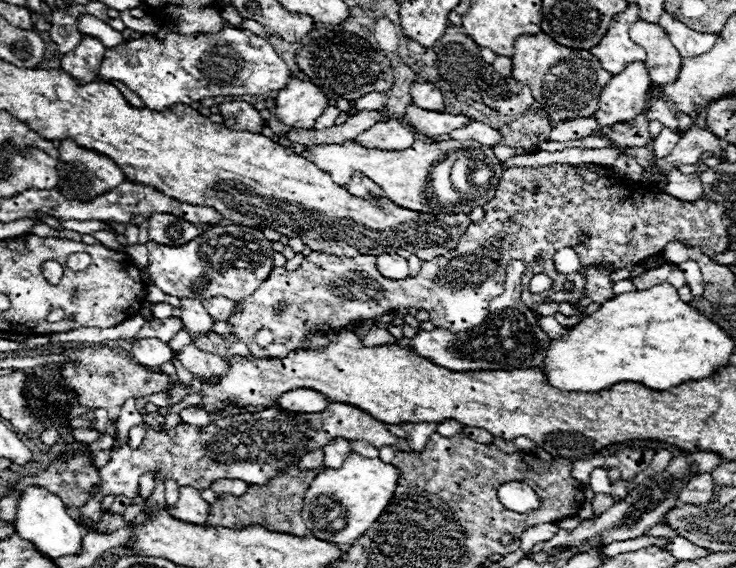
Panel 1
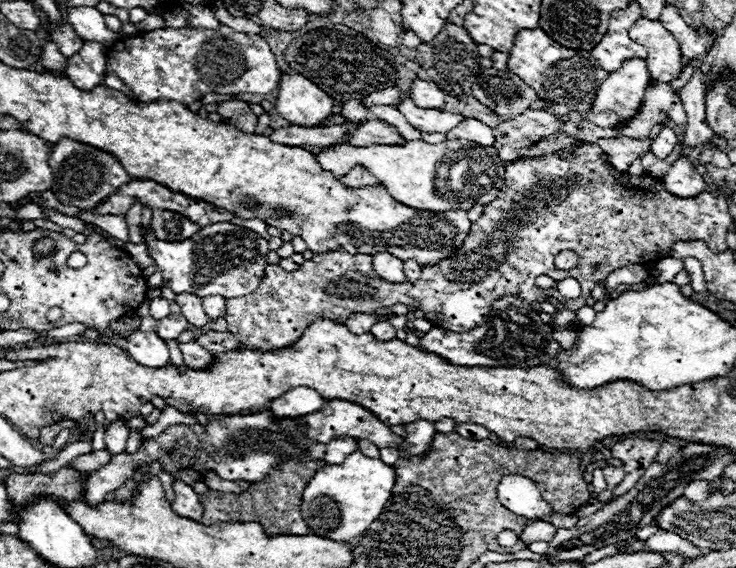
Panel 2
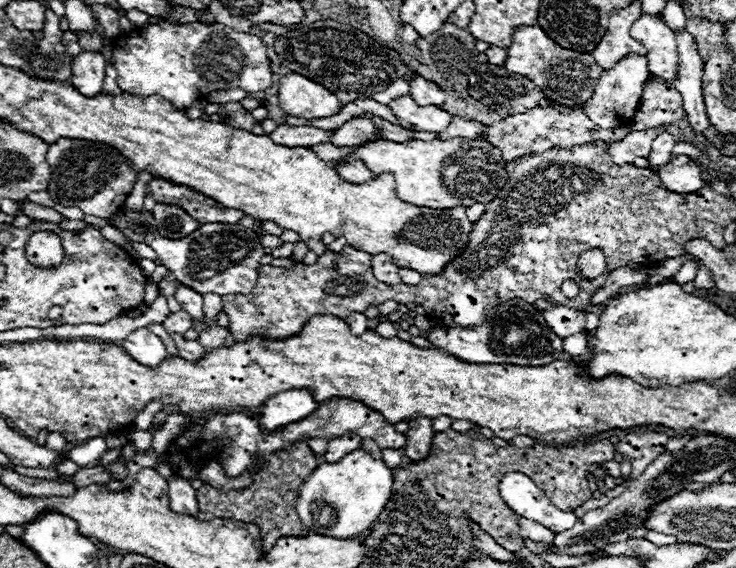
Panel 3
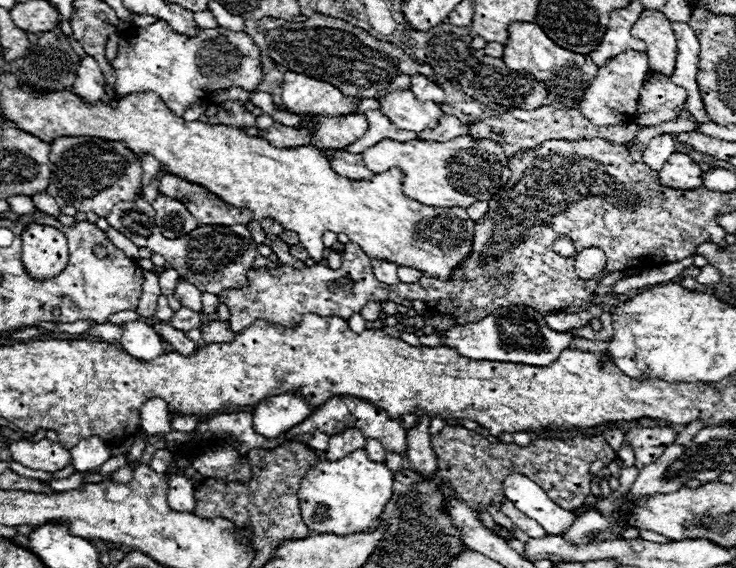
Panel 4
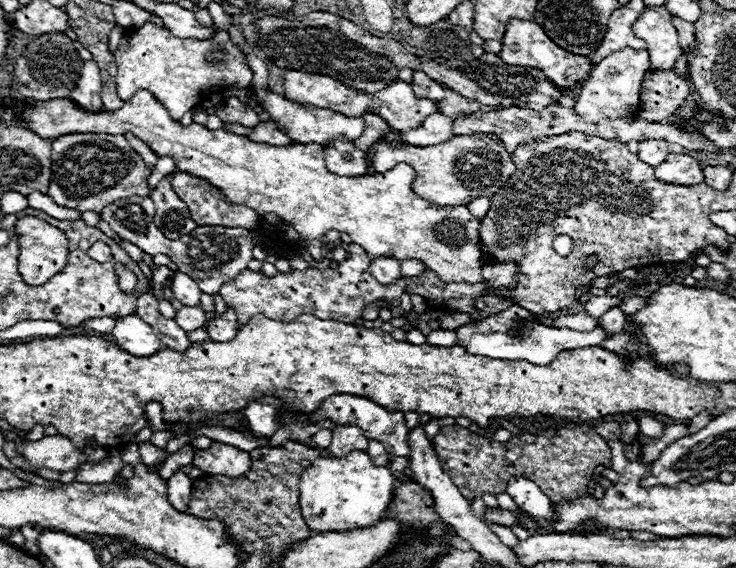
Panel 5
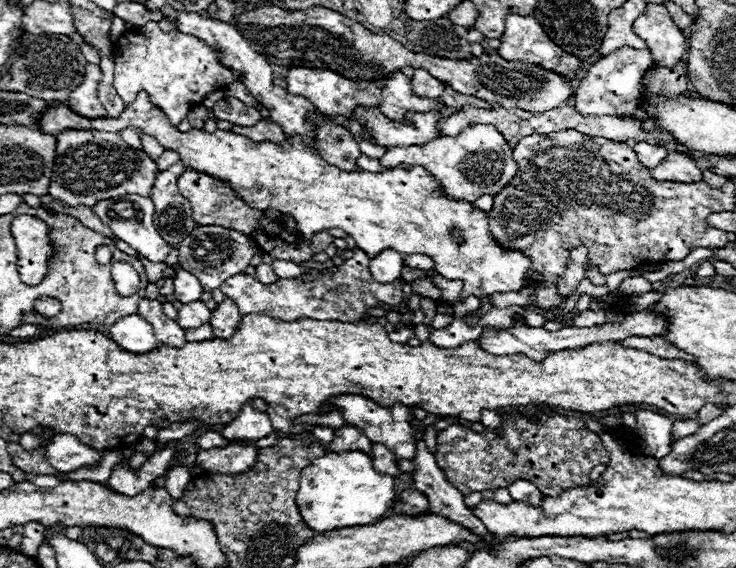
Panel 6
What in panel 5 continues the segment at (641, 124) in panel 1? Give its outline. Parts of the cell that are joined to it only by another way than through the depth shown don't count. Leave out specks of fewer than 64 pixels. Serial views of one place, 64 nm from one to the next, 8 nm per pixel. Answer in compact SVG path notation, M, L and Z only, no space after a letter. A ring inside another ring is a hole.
M650 70L644 76L642 82L642 98L640 98L640 116L650 120L650 122L660 122L666 120L668 116L672 116L680 104L688 98L690 94L690 86L688 80L684 80L682 76L676 74L676 70Z

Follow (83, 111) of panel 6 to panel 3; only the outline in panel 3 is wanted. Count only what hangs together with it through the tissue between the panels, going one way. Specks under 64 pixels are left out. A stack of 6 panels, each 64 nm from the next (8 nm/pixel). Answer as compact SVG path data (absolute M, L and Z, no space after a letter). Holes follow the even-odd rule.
M80 52L74 56L74 76L70 84L84 96L92 98L102 92L102 82L104 82L104 56L94 54L94 52Z

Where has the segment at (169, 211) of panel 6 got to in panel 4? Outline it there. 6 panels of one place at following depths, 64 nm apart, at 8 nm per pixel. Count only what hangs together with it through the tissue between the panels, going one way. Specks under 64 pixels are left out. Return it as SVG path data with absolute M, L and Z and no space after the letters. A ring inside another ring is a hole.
M156 196L152 206L156 210L154 220L166 238L182 238L190 234L194 228L198 228L198 222L194 220L194 216L190 216L190 212L180 200Z

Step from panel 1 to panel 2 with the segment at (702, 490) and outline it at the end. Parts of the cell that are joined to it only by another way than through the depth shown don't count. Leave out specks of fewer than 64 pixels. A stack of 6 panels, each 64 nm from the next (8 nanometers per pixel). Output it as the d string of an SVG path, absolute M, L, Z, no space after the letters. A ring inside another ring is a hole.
M694 480L684 488L684 496L690 500L704 500L712 492L712 486L704 480Z

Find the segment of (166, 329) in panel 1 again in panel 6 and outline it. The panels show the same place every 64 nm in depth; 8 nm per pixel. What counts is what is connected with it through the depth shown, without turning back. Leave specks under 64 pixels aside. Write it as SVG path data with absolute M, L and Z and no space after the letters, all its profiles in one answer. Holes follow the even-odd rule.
M198 300L198 302L192 302L192 304L184 304L180 310L178 310L178 318L176 322L186 330L186 328L198 328L202 324L206 324L210 320L210 310Z

